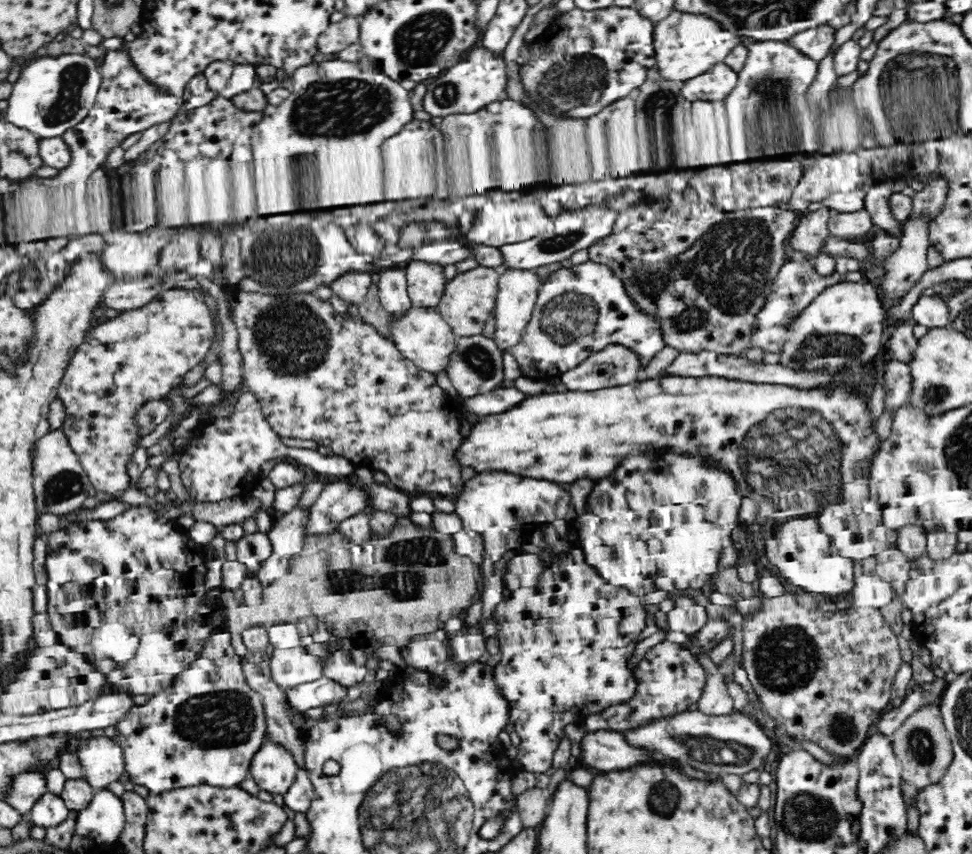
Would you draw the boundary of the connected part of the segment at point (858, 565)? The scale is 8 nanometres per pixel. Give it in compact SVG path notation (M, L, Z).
M854 561L854 586L848 596L853 607L880 609L888 605L895 593L889 583L881 580L876 573L864 573L863 563Z

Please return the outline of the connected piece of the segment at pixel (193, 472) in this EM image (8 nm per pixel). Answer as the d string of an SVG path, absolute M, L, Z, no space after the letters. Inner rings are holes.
M244 391L234 405L234 412L221 420L214 420L209 423L203 430L199 438L194 443L190 443L179 453L179 469L181 472L182 484L188 489L193 502L218 502L232 497L245 497L244 490L250 488L248 478L250 476L259 478L260 466L263 462L282 458L282 456L290 456L295 458L298 464L311 466L317 475L329 475L331 478L340 477L342 475L354 475L356 466L343 456L333 455L324 456L318 453L317 450L310 448L294 448L286 446L282 443L281 437L269 425L269 422L264 418L260 401L252 391Z

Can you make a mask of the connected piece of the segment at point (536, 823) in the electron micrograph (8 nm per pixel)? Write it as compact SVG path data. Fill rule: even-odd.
M538 787L529 788L517 796L518 814L526 828L539 828L548 813L548 808L548 796Z

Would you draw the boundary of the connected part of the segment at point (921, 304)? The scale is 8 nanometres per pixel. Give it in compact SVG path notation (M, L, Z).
M923 294L911 308L912 323L930 328L944 328L951 324L949 308L942 295Z

